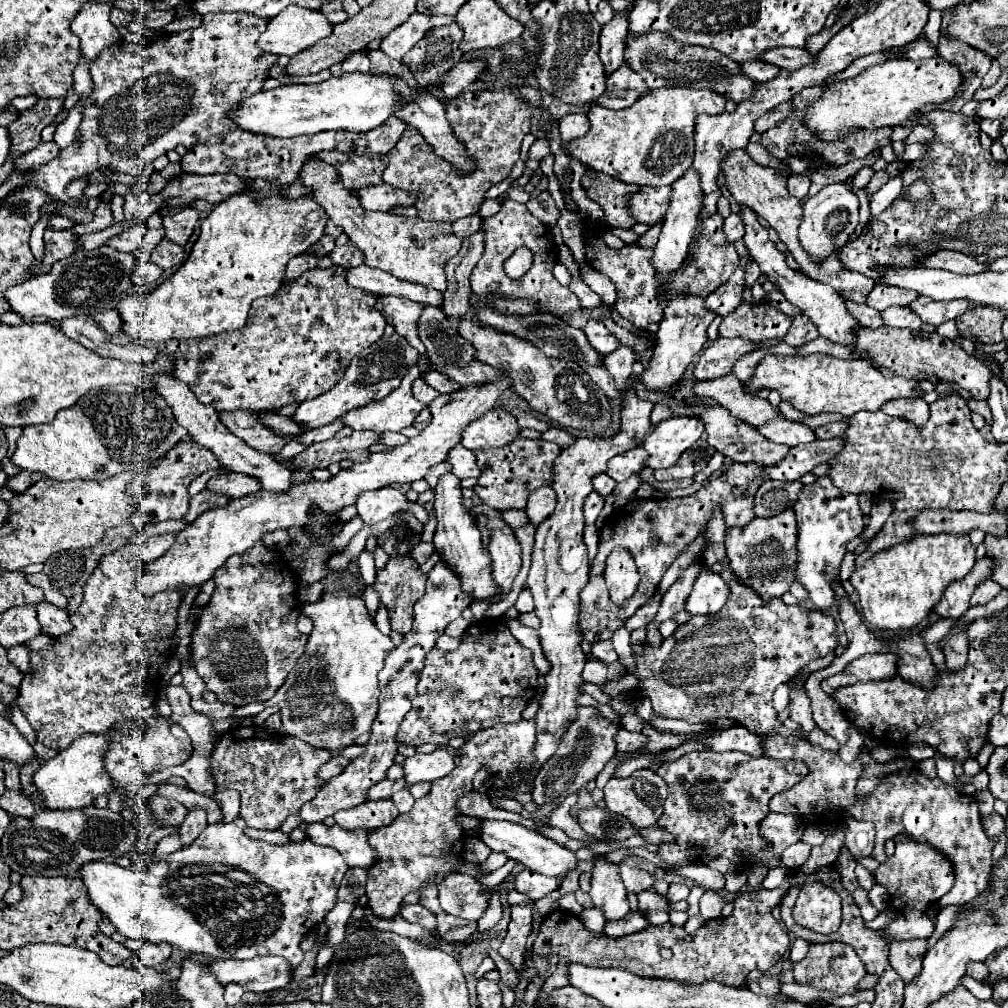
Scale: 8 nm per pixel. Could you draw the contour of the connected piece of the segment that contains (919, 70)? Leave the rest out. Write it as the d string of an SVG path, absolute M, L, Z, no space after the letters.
M942 57L920 61L888 59L882 65L866 69L858 77L826 85L824 97L808 107L804 123L808 129L818 131L824 141L842 137L852 129L904 125L908 119L920 113L922 105L950 101L962 83L964 75L960 73L960 69L956 69L956 65L944 61Z

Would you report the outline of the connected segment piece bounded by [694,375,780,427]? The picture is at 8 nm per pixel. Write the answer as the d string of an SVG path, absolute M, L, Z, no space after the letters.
M732 375L712 379L712 381L700 381L694 385L694 393L698 397L714 399L718 405L726 407L732 415L756 427L766 425L768 421L780 417L780 411L772 407L768 399L748 393L744 389L744 383L740 383Z

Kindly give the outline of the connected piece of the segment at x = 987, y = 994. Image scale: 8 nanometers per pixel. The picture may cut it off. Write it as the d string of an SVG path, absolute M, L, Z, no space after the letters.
M962 977L962 985L974 995L974 997L978 997L978 999L982 999L982 1001L988 1001L990 997L992 997L992 987L990 985L984 985L984 983L980 983L980 981L976 981L976 979L972 979L972 977Z

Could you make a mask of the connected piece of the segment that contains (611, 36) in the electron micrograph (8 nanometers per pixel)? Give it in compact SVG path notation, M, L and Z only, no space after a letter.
M616 11L600 33L600 59L610 75L624 63L624 37L628 35L628 15Z

